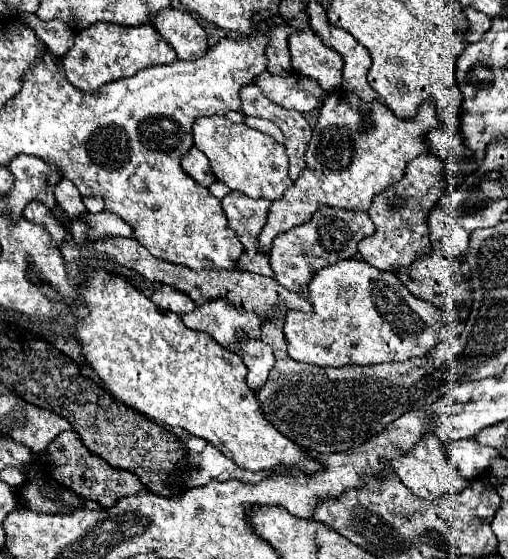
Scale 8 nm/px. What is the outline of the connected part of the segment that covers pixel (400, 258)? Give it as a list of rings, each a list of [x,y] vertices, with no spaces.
[[[419,155],[407,165],[399,183],[387,187],[373,199],[367,213],[375,225],[375,233],[359,243],[359,253],[367,263],[381,271],[393,271],[397,267],[407,267],[419,255],[431,249],[427,235],[427,213],[431,213],[431,207],[435,207],[435,203],[447,193],[445,165],[447,161],[437,159],[437,155]]]

